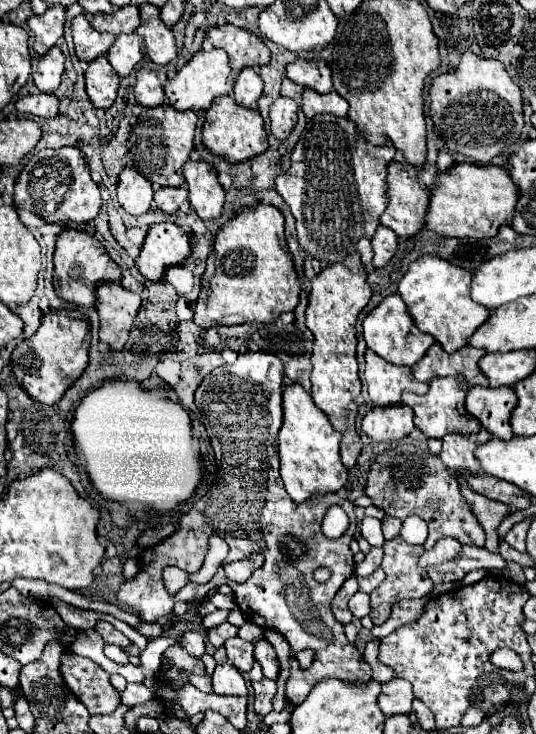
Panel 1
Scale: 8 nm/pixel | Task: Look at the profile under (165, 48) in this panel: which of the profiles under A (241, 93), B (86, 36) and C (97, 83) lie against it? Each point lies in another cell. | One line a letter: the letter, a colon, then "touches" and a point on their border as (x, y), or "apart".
A: apart
B: apart
C: apart

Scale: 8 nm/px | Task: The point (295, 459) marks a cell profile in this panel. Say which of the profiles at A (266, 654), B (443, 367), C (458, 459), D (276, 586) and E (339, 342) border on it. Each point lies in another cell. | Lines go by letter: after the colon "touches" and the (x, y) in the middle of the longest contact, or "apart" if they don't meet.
A: apart
B: apart
C: apart
D: touches (278, 460)
E: touches (321, 409)

